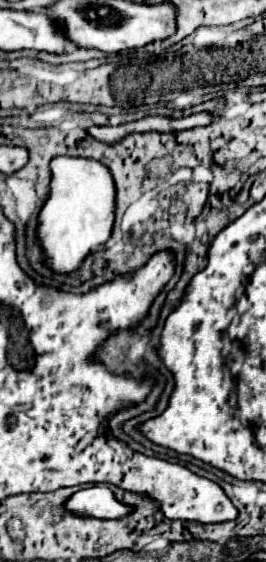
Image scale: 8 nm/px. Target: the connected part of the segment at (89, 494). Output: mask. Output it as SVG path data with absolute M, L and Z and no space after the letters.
M93 485L73 495L67 501L67 511L75 515L95 515L97 519L121 519L127 515L127 505L119 503L107 485Z

